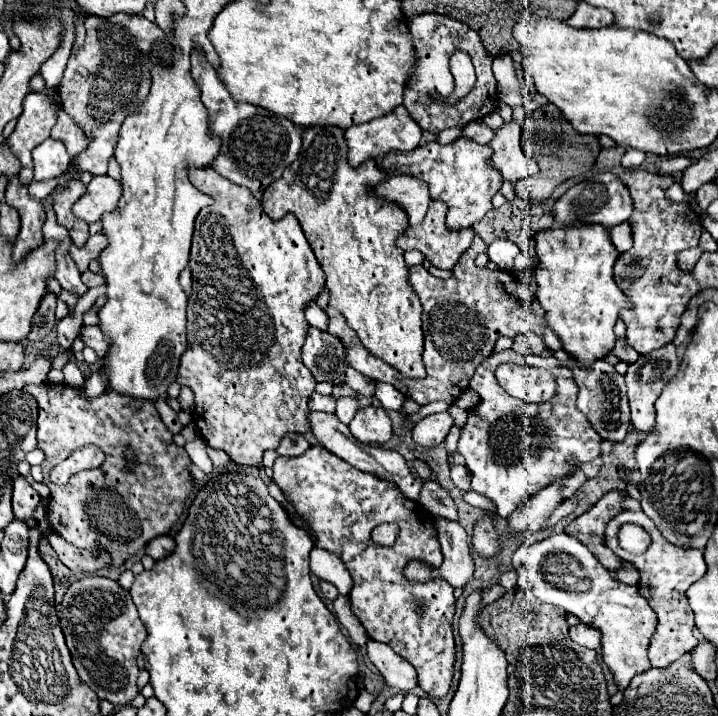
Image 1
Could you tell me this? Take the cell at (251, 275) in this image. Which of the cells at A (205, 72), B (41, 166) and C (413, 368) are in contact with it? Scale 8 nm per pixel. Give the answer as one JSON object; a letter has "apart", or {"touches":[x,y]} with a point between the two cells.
{"A":{"touches":[235,183]},"B":"apart","C":{"touches":[303,235]}}

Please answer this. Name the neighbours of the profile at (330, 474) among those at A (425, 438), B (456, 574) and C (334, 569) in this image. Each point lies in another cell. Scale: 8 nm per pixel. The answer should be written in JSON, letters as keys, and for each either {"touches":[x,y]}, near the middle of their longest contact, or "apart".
{"A":"apart","B":{"touches":[439,542]},"C":{"touches":[343,563]}}

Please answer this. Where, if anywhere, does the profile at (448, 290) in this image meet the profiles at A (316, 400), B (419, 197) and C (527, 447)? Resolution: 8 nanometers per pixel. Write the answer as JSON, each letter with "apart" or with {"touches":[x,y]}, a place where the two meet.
{"A":"apart","B":"apart","C":{"touches":[478,367]}}

